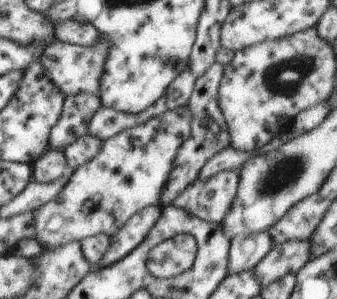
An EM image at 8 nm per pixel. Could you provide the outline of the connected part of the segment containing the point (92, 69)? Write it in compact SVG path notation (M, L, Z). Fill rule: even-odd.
M100 34L100 40L94 46L76 46L76 44L66 44L58 40L54 41L48 48L45 48L44 54L40 57L44 72L50 76L52 84L68 96L76 94L94 94L101 98L100 80L102 75L106 74L108 59L116 56L114 54L108 36Z

